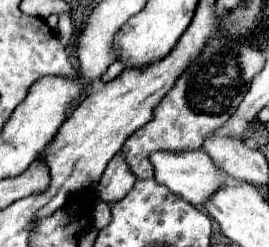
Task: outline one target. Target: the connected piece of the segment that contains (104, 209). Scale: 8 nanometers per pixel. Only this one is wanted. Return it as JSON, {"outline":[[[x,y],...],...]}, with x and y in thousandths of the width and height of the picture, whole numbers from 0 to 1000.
{"outline":[[[357,822],[349,854],[342,854],[342,911],[357,927],[379,927],[409,903],[416,887],[416,862],[409,862],[409,830],[401,822]]]}

